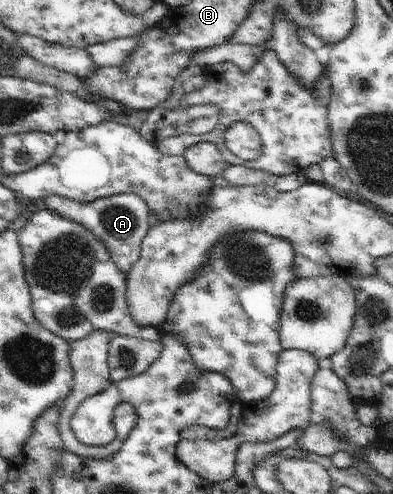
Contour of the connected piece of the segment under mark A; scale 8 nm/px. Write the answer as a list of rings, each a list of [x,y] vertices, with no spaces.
[[[119,193],[88,203],[64,196],[51,195],[41,201],[41,206],[88,228],[95,238],[105,245],[118,269],[125,275],[139,260],[142,240],[147,236],[153,221],[150,206],[135,193]]]

